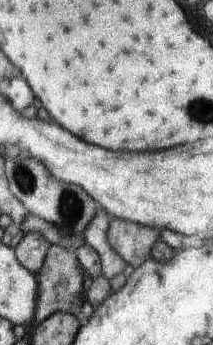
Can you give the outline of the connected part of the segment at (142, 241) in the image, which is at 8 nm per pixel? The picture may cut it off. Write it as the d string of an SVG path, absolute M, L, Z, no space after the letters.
M118 217L110 219L108 244L124 262L133 268L151 258L150 250L158 242L160 230Z

